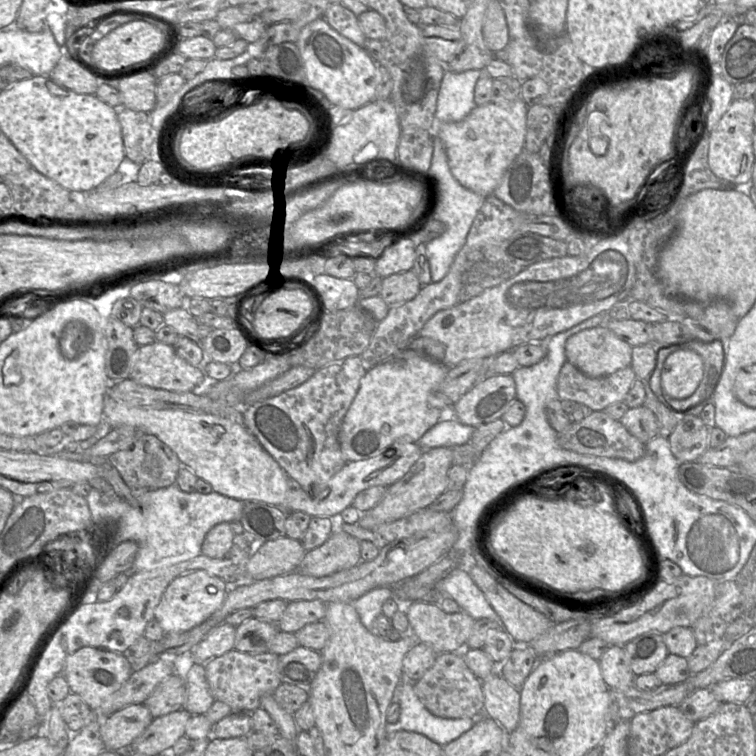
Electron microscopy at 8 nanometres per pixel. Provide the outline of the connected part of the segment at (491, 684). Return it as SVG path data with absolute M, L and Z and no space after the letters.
M491 675L482 681L484 714L510 733L520 719L520 689L516 689L500 675Z

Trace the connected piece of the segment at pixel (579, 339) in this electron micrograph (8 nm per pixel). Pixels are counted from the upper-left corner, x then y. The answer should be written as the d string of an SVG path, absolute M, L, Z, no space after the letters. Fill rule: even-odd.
M603 325L574 334L565 344L567 361L593 378L630 366L632 350L632 346Z

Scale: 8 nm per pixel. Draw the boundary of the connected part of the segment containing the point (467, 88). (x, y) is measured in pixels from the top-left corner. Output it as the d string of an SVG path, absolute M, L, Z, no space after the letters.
M480 70L445 72L437 98L436 126L459 122L470 114L476 107L474 89L481 75Z

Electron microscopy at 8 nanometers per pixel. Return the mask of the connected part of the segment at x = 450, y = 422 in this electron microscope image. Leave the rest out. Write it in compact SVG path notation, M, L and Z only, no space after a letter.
M441 419L417 441L423 449L437 447L454 448L470 441L475 427L454 419Z

